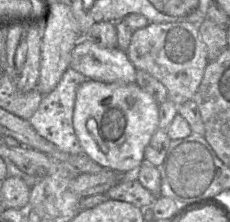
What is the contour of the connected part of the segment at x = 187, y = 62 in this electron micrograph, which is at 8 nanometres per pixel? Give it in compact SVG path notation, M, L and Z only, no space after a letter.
M189 22L150 23L134 31L127 55L136 70L149 73L166 87L168 99L177 106L194 97L209 62L198 25Z

